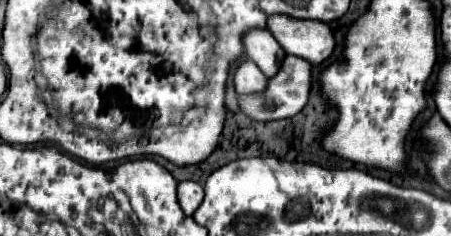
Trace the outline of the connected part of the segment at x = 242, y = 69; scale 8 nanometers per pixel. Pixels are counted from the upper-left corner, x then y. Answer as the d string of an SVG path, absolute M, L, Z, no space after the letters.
M240 60L234 70L234 88L238 94L246 92L260 92L266 86L266 76L252 60Z

